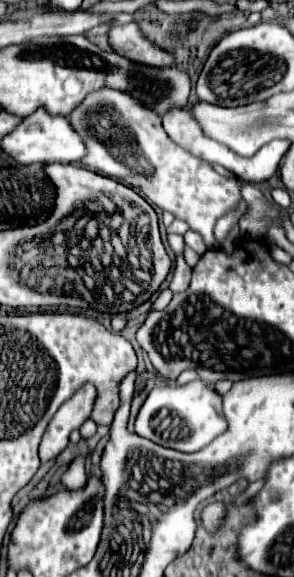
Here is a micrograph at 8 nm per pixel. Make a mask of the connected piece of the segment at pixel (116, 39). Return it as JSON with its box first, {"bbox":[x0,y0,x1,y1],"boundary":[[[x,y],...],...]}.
{"bbox":[109,24,175,66],"boundary":[[[127,24],[127,26],[115,26],[109,30],[109,42],[119,54],[127,54],[127,58],[135,62],[149,62],[149,66],[173,66],[175,64],[175,54],[157,46],[151,42],[139,28],[139,24]]]}

